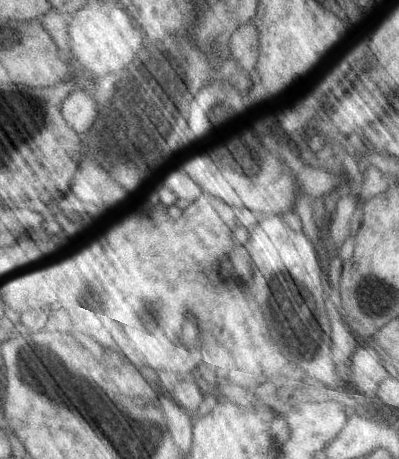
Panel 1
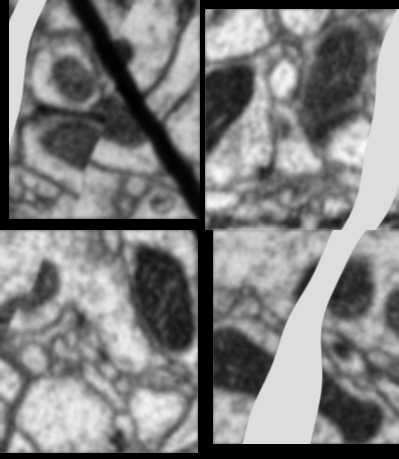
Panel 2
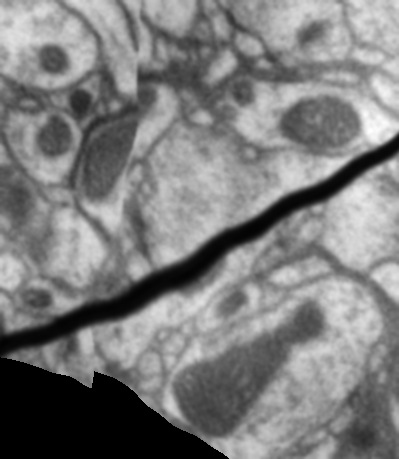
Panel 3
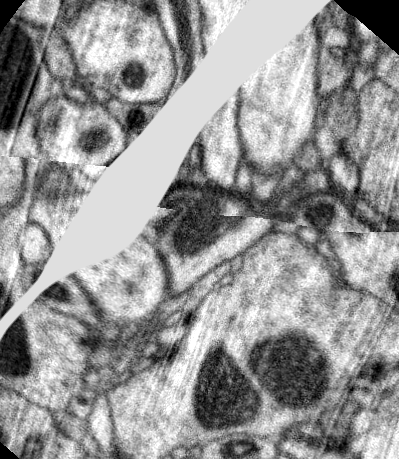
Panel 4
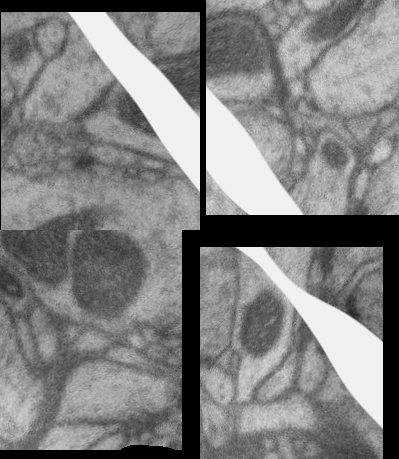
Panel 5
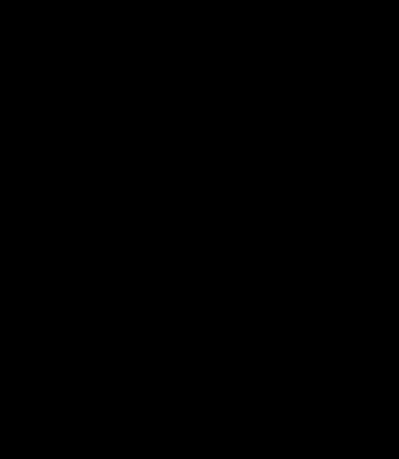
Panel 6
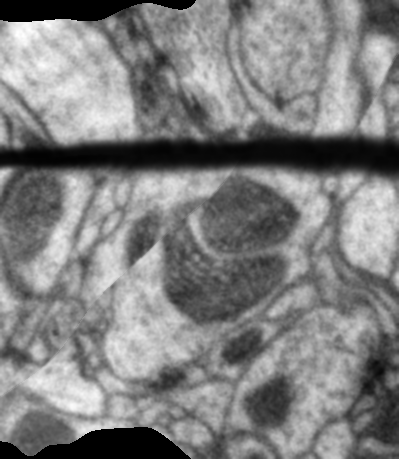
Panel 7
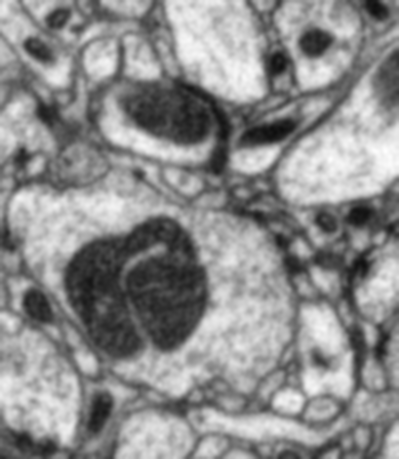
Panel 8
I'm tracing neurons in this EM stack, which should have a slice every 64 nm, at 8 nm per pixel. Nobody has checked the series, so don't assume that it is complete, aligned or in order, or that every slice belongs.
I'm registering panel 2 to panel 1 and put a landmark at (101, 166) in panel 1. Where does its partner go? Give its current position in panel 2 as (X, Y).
(299, 137)

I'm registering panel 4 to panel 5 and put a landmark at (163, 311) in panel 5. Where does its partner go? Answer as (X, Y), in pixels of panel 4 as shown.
(365, 360)

